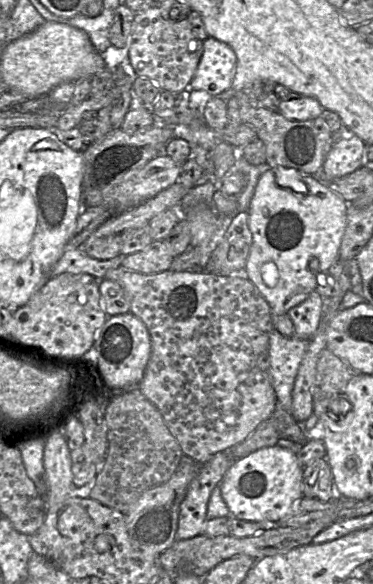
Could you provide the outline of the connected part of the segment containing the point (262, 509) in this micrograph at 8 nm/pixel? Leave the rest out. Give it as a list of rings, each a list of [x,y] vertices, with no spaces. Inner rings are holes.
[[[274,445],[261,448],[234,461],[219,487],[230,515],[264,525],[265,530],[278,527],[277,522],[291,513],[303,497],[304,466],[295,451]]]

